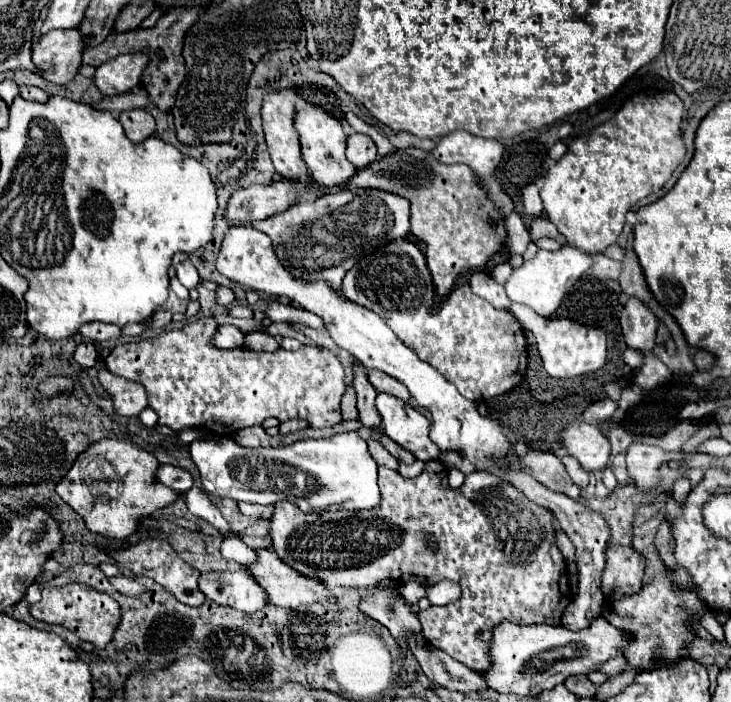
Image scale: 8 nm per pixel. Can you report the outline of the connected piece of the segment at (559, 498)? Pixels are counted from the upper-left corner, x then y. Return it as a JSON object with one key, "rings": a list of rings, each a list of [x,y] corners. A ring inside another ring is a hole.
{"rings":[[[506,471],[506,473],[502,473],[502,477],[508,479],[520,491],[524,491],[530,501],[550,509],[554,513],[554,517],[558,519],[562,531],[574,543],[574,547],[576,547],[576,565],[578,565],[578,593],[576,593],[576,599],[572,599],[568,603],[568,607],[564,609],[562,625],[566,629],[570,629],[570,631],[586,629],[600,615],[600,607],[604,603],[604,593],[600,593],[600,577],[602,577],[604,565],[606,565],[604,551],[608,551],[608,541],[610,541],[610,527],[608,527],[608,523],[602,519],[600,513],[590,511],[588,507],[584,507],[582,503],[570,499],[568,495],[550,491],[548,487],[540,485],[528,471],[522,471],[522,473],[520,471]]]}

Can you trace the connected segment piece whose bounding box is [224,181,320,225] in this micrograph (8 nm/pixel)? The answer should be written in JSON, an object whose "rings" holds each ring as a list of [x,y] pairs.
{"rings":[[[290,181],[250,185],[232,193],[224,211],[224,219],[228,221],[228,225],[250,225],[252,221],[260,221],[288,209],[298,199],[314,199],[318,195],[320,187],[316,183],[312,183],[310,187]]]}

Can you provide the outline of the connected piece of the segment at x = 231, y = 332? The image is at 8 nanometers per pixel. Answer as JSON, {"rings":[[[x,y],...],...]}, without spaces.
{"rings":[[[220,325],[212,337],[212,345],[218,349],[232,349],[244,345],[244,333],[234,325]]]}

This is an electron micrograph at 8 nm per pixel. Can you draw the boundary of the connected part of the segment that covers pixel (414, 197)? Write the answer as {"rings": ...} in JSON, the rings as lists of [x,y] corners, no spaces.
{"rings":[[[398,149],[394,155],[384,157],[380,161],[374,161],[370,167],[358,171],[346,187],[340,189],[352,189],[352,187],[374,187],[384,189],[402,197],[408,197],[412,203],[412,235],[426,243],[424,255],[428,259],[428,269],[432,273],[432,281],[436,285],[436,297],[444,299],[458,277],[462,269],[476,269],[484,267],[486,261],[500,251],[500,247],[506,241],[506,227],[504,217],[500,211],[496,211],[494,203],[486,197],[482,187],[478,185],[476,175],[466,165],[440,165],[428,151],[424,149]]]}

